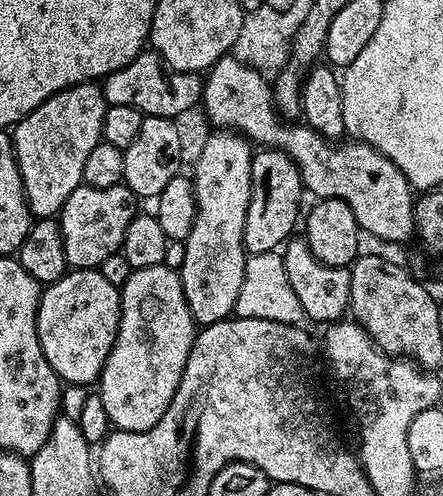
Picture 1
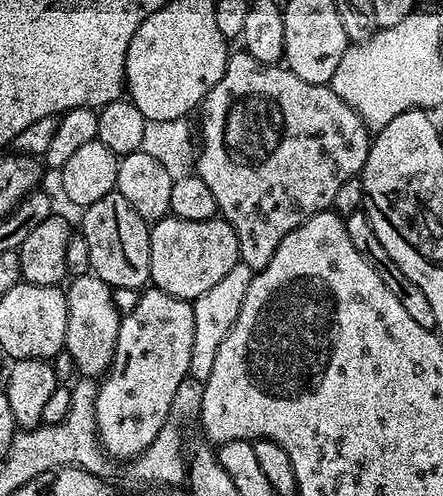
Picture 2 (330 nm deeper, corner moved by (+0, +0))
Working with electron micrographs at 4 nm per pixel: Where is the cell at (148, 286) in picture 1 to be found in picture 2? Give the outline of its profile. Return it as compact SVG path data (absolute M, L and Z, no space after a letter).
M94 274L78 276L66 288L68 297L68 343L66 351L74 358L76 371L84 378L100 378L111 369L120 334L122 312L112 301L114 290Z

